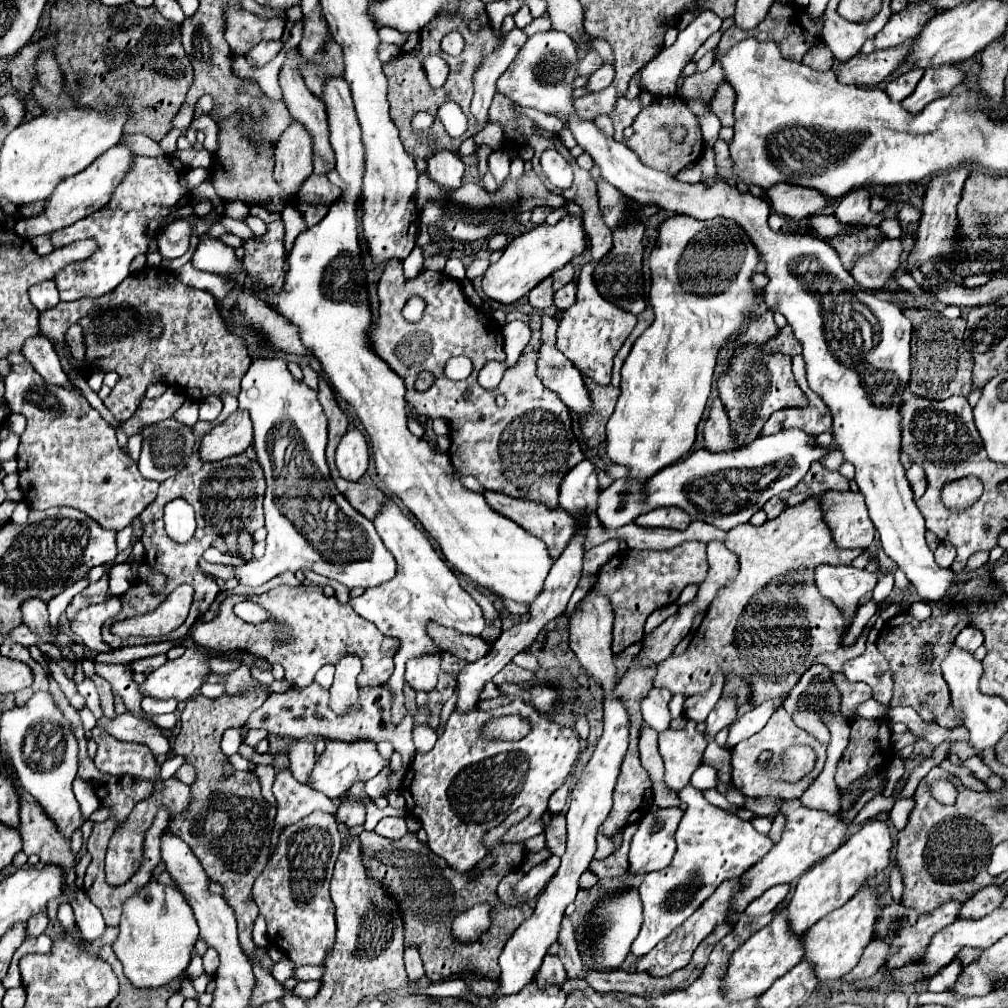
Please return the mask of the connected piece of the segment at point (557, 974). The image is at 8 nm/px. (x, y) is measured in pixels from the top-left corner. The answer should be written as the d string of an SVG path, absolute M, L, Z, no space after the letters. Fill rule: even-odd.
M546 955L544 961L556 961L556 965L542 965L538 971L538 985L562 985L566 981L566 971L556 955Z

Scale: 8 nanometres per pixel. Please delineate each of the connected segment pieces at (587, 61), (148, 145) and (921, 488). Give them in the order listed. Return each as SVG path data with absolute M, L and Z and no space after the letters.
M592 51L592 53L588 53L584 59L578 61L578 77L582 77L582 75L592 75L598 67L602 67L602 59L600 59L600 55L598 55L596 51Z
M140 133L124 135L120 139L120 143L126 143L132 149L132 153L136 153L136 155L164 155L164 151L160 149L158 143L154 143L150 137L140 135Z
M912 465L912 467L908 469L908 481L910 481L910 485L912 485L914 497L918 499L918 497L920 497L920 495L926 491L926 485L928 485L924 469L920 469L918 465Z

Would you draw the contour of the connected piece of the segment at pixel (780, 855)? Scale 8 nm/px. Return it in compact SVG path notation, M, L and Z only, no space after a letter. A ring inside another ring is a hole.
M798 799L784 801L780 813L786 817L786 829L782 833L782 839L774 845L774 849L770 849L766 857L762 857L762 861L758 861L742 875L742 889L734 895L730 913L742 913L756 897L760 897L766 889L778 883L792 883L796 877L800 877L812 865L820 863L824 857L834 853L846 841L846 825L840 821L838 815L808 809Z

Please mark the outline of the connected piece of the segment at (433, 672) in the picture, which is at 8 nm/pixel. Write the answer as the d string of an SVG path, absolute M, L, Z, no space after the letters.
M424 655L420 659L410 659L406 663L406 683L414 691L432 691L436 687L440 673L440 655Z

